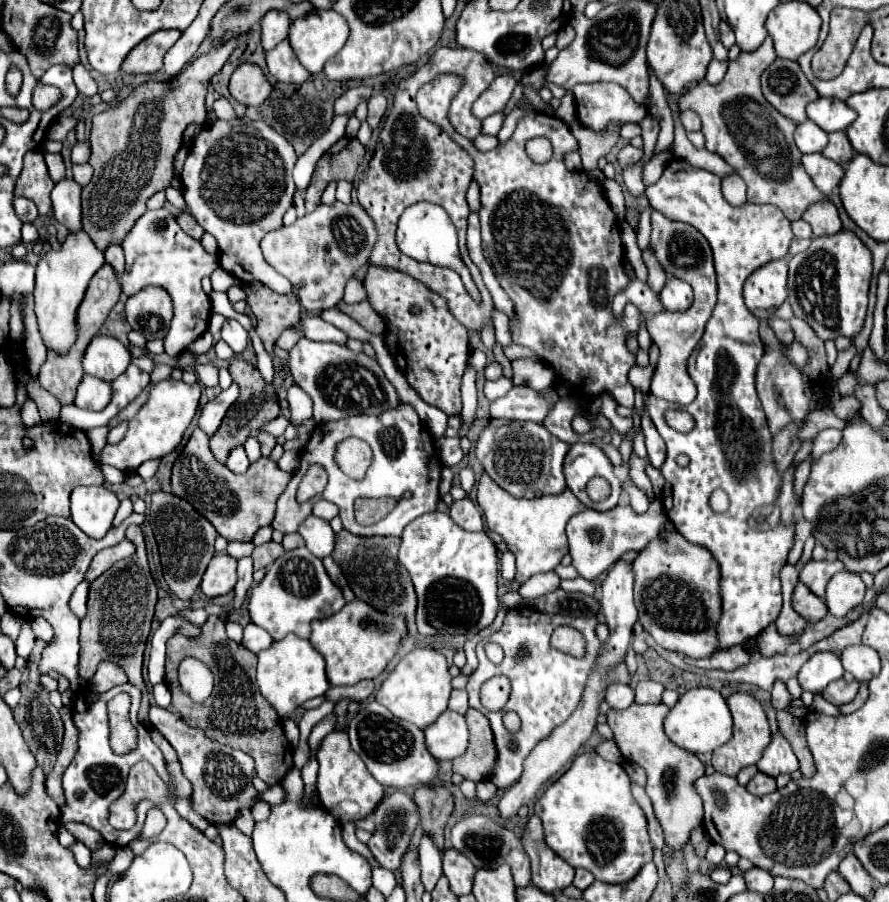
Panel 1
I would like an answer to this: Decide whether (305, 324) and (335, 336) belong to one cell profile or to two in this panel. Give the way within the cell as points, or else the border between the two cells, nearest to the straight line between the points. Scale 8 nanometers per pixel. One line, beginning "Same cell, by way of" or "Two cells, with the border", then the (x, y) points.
Same cell, by way of (320, 325)

